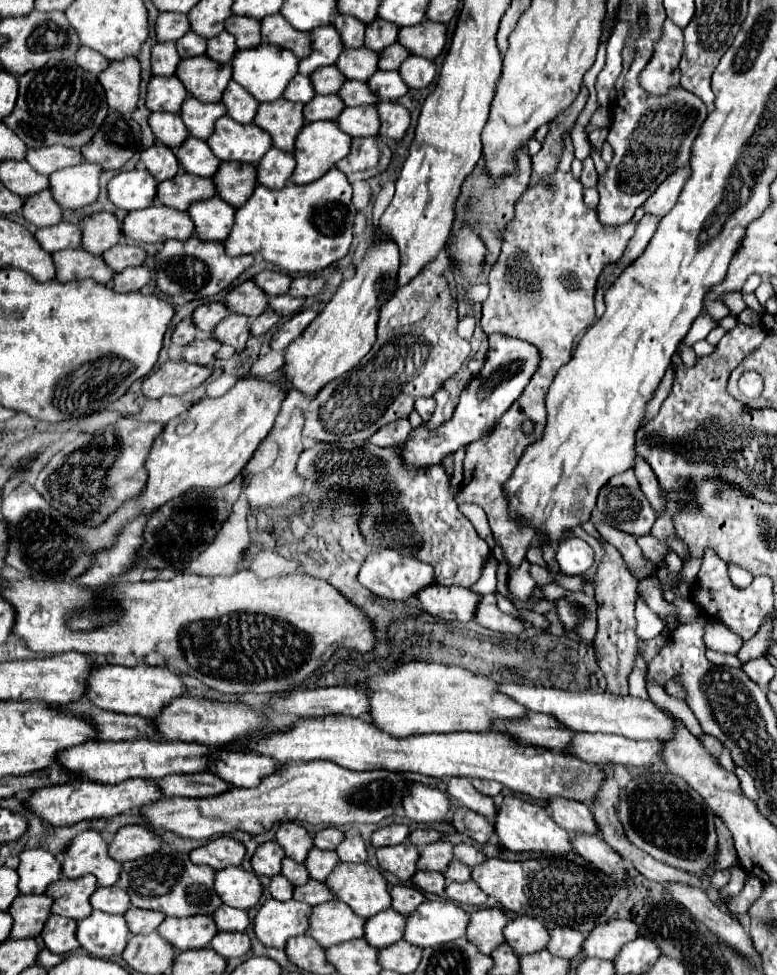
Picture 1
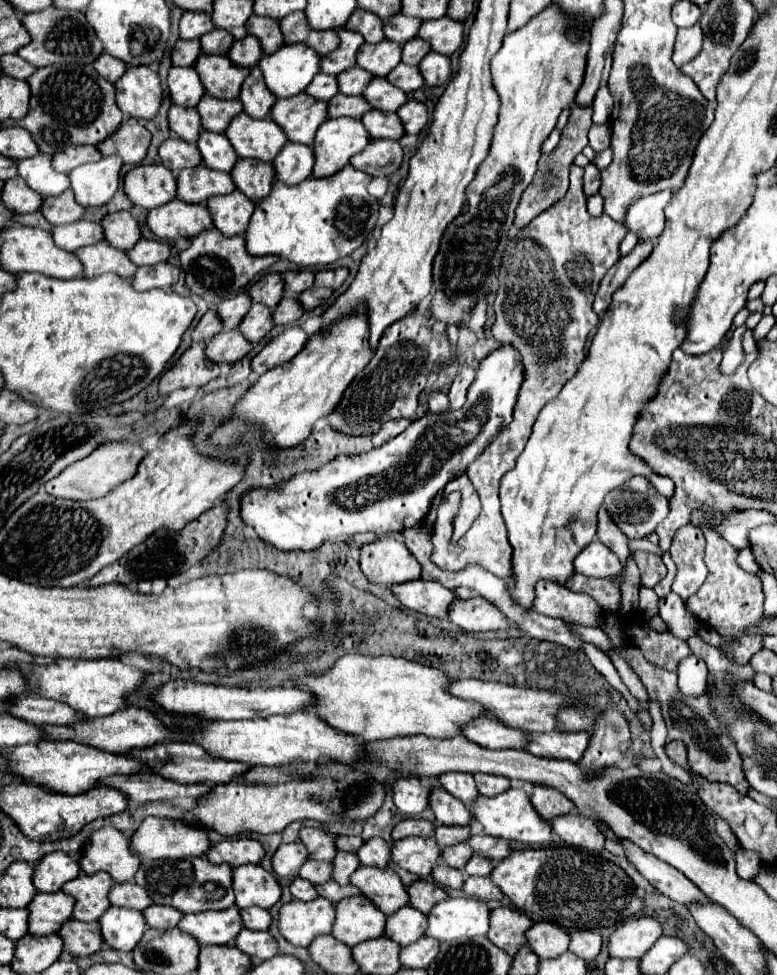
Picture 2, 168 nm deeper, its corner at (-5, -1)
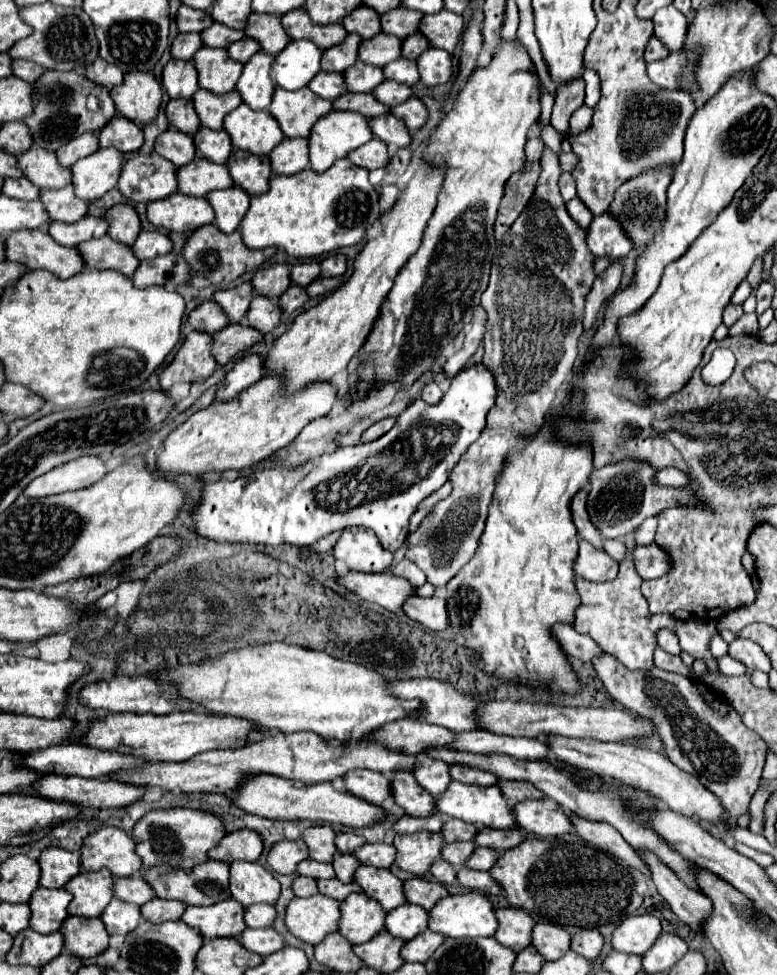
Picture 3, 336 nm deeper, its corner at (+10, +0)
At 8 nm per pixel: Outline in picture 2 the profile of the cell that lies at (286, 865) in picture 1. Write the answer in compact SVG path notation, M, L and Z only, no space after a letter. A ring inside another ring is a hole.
M307 860L301 870L299 876L305 880L311 880L311 884L325 884L331 880L331 862L315 862L315 860Z

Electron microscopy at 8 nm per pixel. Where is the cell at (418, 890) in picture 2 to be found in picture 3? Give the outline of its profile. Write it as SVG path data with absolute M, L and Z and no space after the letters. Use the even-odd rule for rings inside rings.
M412 877L412 879L404 881L404 895L406 895L408 903L420 905L426 911L430 911L430 907L434 907L434 903L438 899L448 895L448 891L442 883L428 881L428 879L422 879L422 877Z

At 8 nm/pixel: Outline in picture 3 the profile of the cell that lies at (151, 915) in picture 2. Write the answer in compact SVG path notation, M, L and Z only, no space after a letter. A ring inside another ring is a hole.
M152 899L150 903L142 905L142 917L150 923L164 923L164 921L176 921L184 913L186 905L180 901L164 901L164 899Z

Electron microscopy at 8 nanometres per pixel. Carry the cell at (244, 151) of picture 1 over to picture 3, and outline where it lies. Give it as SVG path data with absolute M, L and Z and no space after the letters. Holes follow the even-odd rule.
M244 103L224 117L224 131L228 131L234 149L254 155L268 155L284 139L272 115L266 111L252 111Z

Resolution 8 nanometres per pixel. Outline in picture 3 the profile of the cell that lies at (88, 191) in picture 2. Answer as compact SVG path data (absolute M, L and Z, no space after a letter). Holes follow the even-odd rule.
M112 147L98 149L96 153L76 161L70 167L76 197L84 201L100 199L106 191L116 187L120 169L122 169L122 153Z

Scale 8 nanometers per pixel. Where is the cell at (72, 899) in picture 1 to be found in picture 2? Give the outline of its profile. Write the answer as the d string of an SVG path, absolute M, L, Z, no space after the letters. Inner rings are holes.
M97 872L93 876L81 874L79 878L67 882L63 886L65 894L71 894L77 904L73 910L73 918L81 922L95 922L107 912L111 906L109 902L109 890L113 886L113 880L107 872Z

